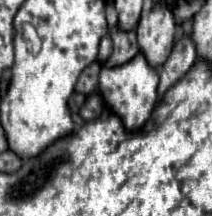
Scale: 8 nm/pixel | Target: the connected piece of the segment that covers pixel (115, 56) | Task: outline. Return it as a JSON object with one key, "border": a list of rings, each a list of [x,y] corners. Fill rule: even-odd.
{"border":[[[112,29],[112,41],[114,41],[114,51],[104,63],[104,67],[120,67],[128,61],[132,61],[138,55],[138,45],[136,45],[136,33],[124,33],[120,29]]]}

